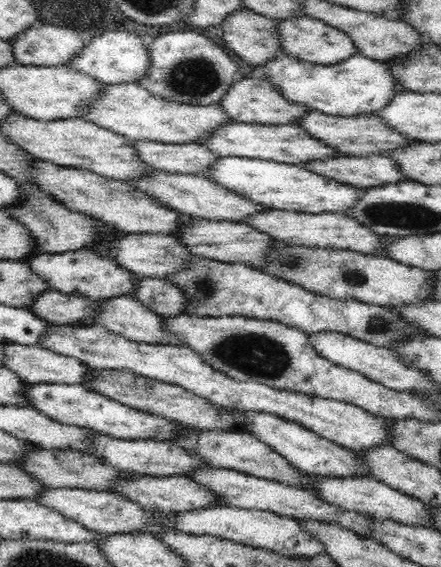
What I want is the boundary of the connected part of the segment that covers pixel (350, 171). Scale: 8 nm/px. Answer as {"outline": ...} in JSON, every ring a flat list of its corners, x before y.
{"outline":[[382,155,329,157,325,161,309,161,309,163,301,163,300,166,343,185,363,189,411,180,402,177,397,164]]}

